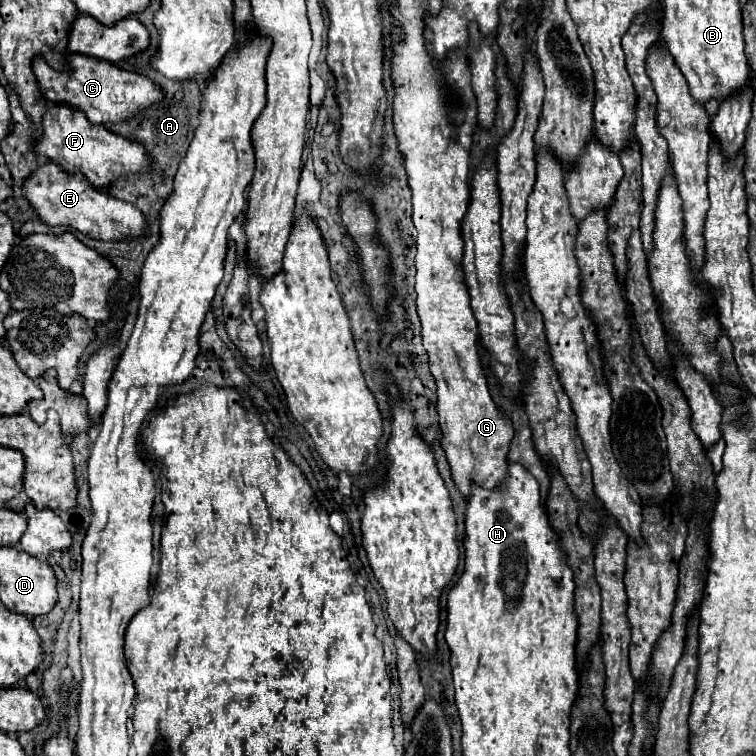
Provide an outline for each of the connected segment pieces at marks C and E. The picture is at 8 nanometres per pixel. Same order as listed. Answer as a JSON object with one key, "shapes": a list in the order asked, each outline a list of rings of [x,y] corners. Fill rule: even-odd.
{"shapes":[[[[68,54],[66,64],[68,70],[60,72],[50,68],[44,58],[34,58],[32,62],[36,80],[40,84],[40,94],[48,102],[70,102],[70,106],[80,108],[92,124],[106,124],[106,122],[120,122],[134,116],[138,110],[162,100],[160,88],[134,72],[126,72],[116,68],[110,62],[82,56],[82,54]]],[[[58,164],[38,166],[20,188],[22,198],[38,212],[38,218],[48,226],[70,226],[96,240],[124,240],[144,234],[144,216],[128,202],[116,200],[98,192],[82,174],[66,174]]]]}

